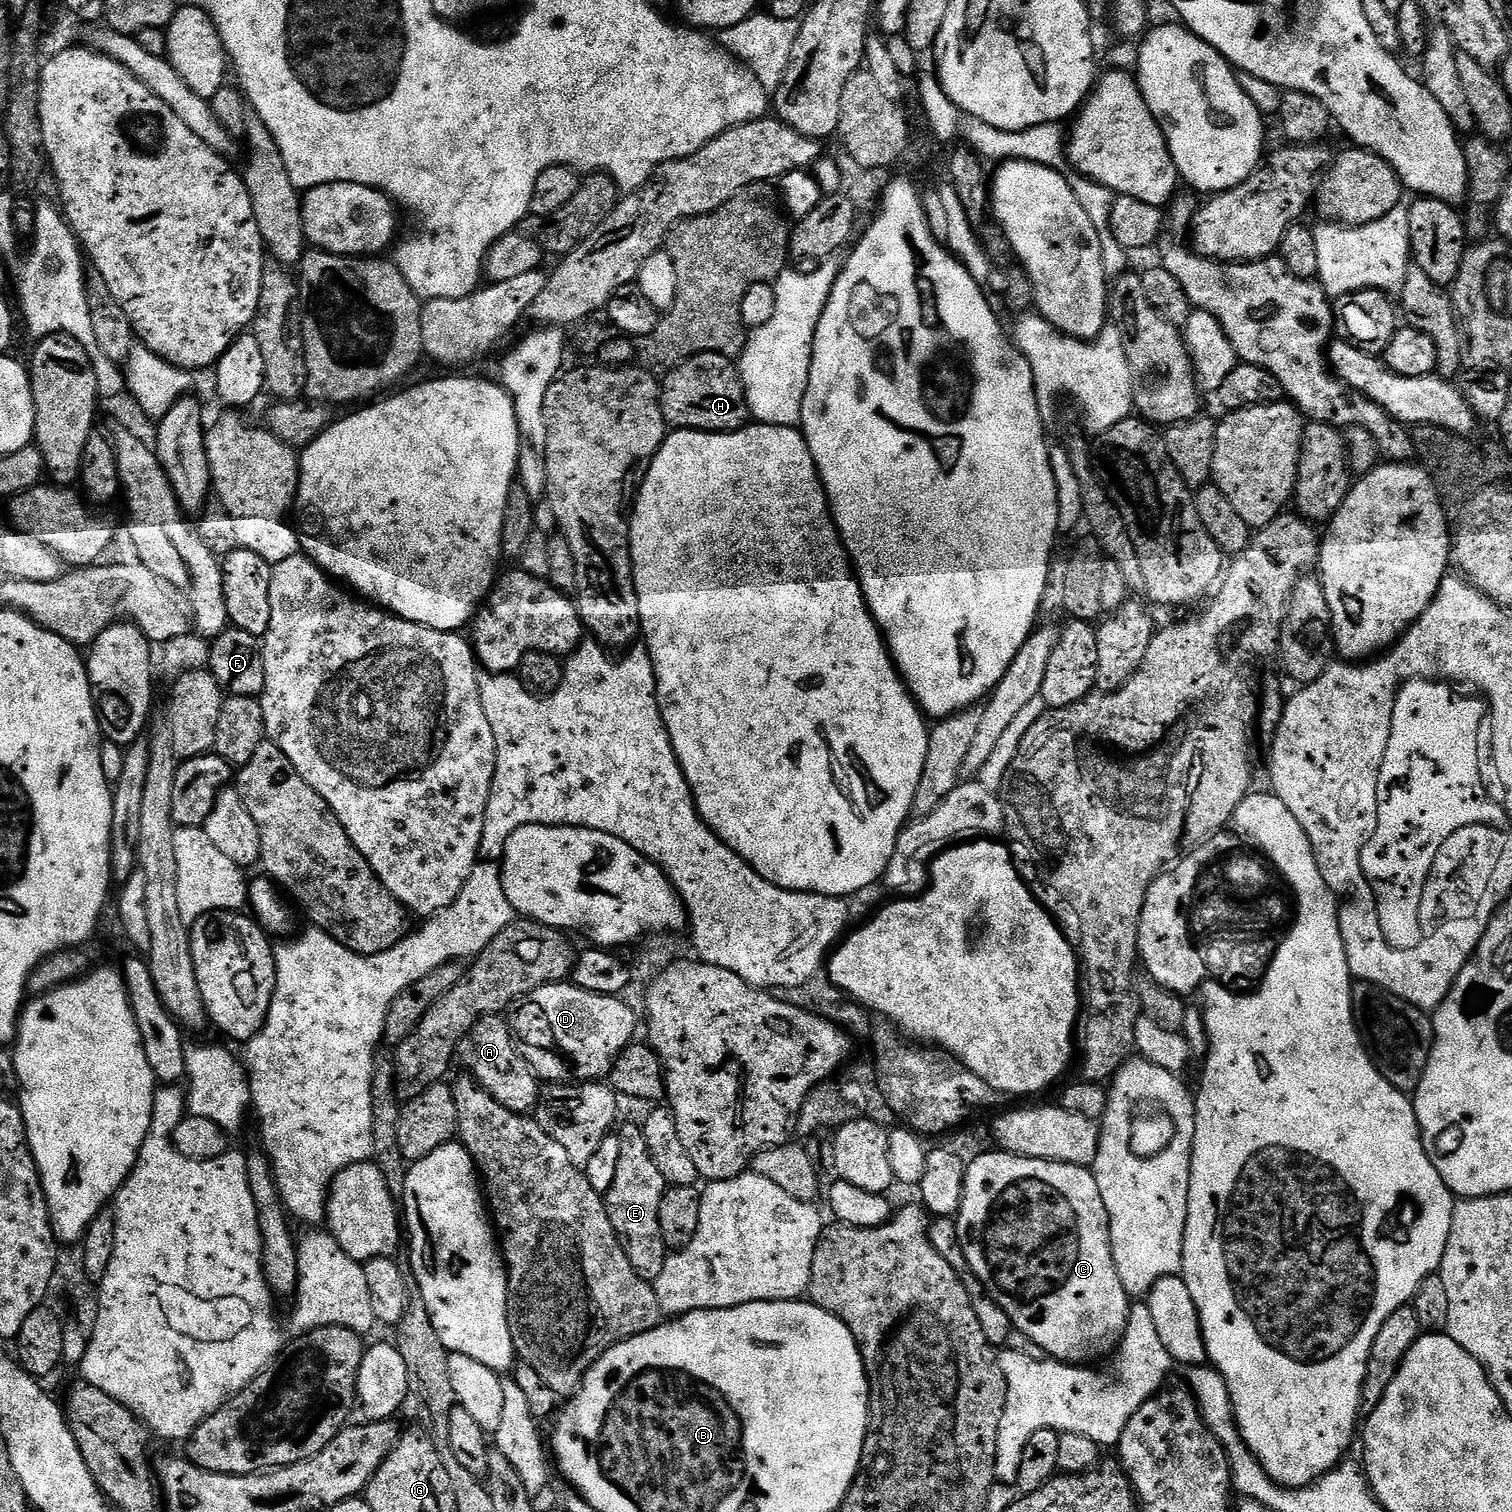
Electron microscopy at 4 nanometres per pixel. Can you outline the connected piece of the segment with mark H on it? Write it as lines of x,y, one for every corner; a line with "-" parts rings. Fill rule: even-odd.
707,352
675,365
660,385
665,425
689,432
736,432
749,423
750,413
737,365
722,354

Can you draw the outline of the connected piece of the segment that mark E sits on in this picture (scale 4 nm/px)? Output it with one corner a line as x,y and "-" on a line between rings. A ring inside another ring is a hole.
639,1123
622,1124
618,1128
618,1135
621,1140
619,1143
618,1166
613,1185
610,1186
607,1195
604,1196
604,1205
610,1218
610,1226
614,1226
614,1234
626,1254
630,1266
643,1280
656,1282
659,1281
662,1266
666,1266
670,1255
669,1249
664,1246
662,1226
658,1226
658,1206
662,1206
662,1198
670,1185
666,1178
662,1178
662,1170
658,1170
658,1166
654,1166
654,1162
650,1158
650,1146
646,1146
646,1134
643,1127

